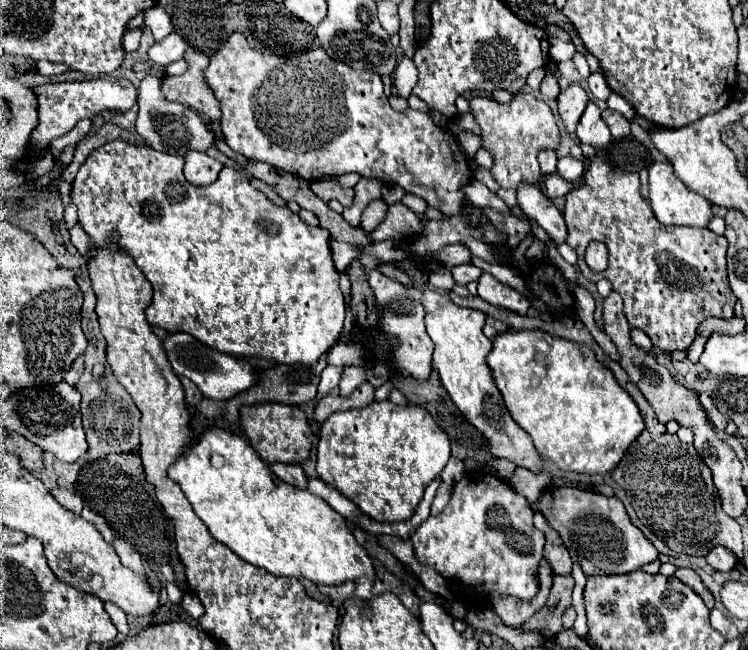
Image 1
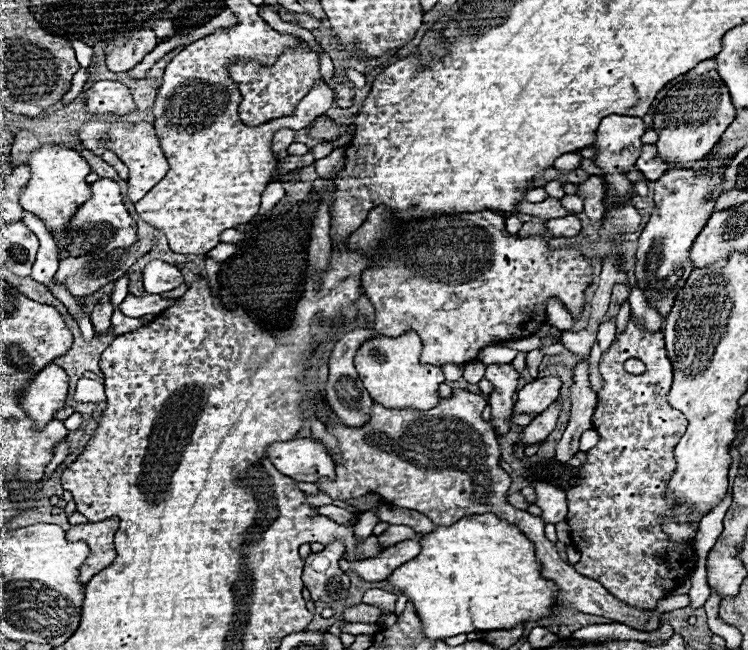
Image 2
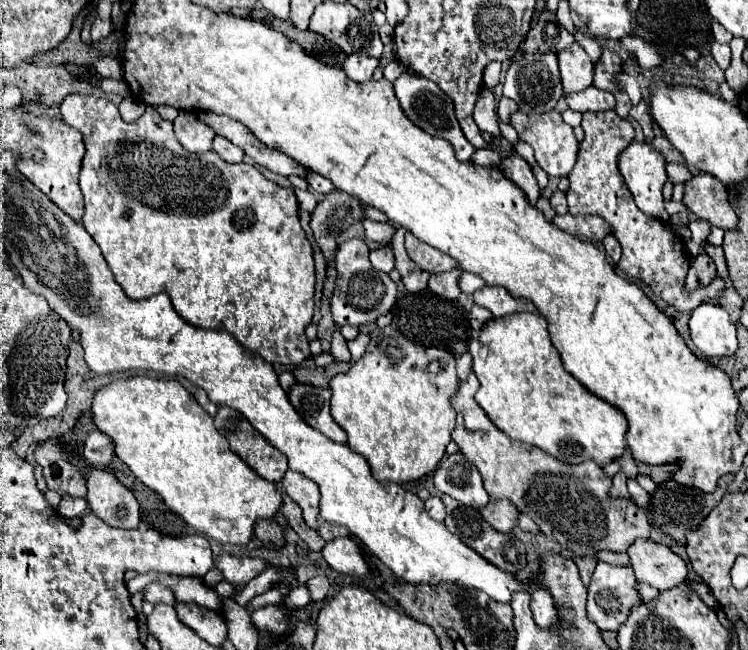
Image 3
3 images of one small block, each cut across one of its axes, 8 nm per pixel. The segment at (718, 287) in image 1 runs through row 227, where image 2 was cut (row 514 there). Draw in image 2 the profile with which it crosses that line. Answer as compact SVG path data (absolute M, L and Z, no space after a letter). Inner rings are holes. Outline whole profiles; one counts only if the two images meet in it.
M630 320L618 342L614 342L610 350L602 354L600 374L604 378L604 388L598 392L598 406L592 416L592 426L600 434L600 442L596 448L586 452L586 464L580 466L576 486L572 486L566 494L566 522L570 524L570 538L582 556L574 568L582 576L600 582L620 602L632 608L652 610L656 600L662 600L672 588L676 588L694 566L694 550L690 546L672 548L668 536L660 528L666 516L678 516L680 522L690 520L688 508L672 508L672 504L664 500L664 490L668 484L666 480L668 476L672 476L672 470L676 466L672 450L676 442L682 438L688 420L684 418L684 414L680 414L666 402L666 394L672 382L672 364L664 350L662 332L646 334L640 326L634 326ZM628 358L640 358L646 364L646 372L638 376L628 374L622 366ZM656 552L662 556L666 564L656 564Z

